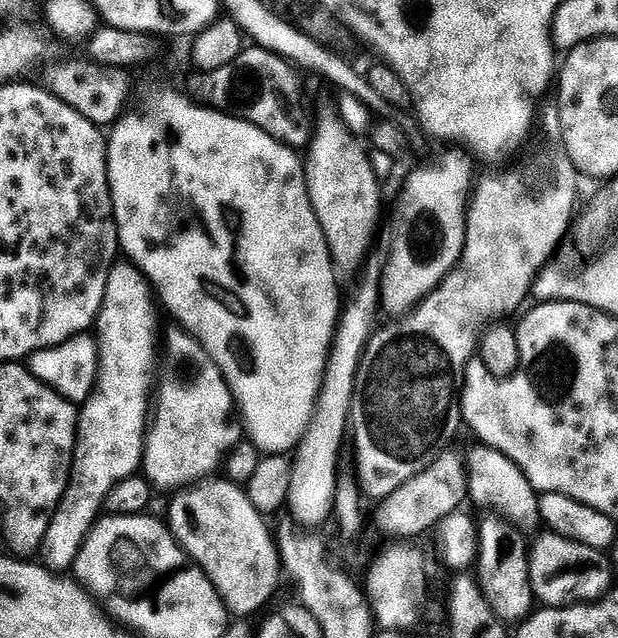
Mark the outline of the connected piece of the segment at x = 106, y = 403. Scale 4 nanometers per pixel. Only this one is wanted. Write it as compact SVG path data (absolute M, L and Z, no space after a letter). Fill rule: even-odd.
M115 263L108 274L104 302L96 321L96 339L102 345L98 349L98 382L93 396L81 405L78 414L78 441L74 447L70 481L42 539L40 560L43 565L73 566L86 535L103 515L108 494L120 481L142 468L148 435L148 407L156 382L156 361L160 356L159 341L158 344L154 341L154 319L159 309L156 304L154 309L153 303L150 281L133 264ZM106 344L142 345L132 349L127 356L110 356Z

